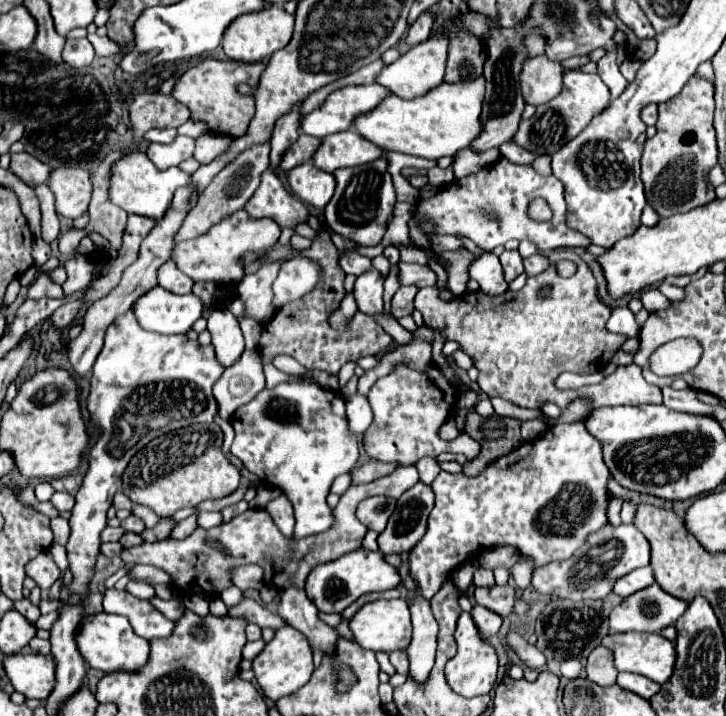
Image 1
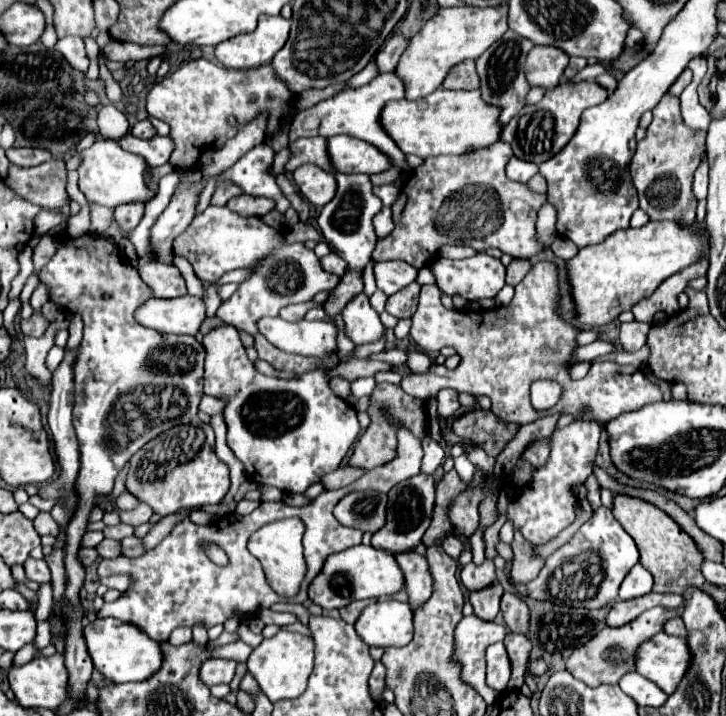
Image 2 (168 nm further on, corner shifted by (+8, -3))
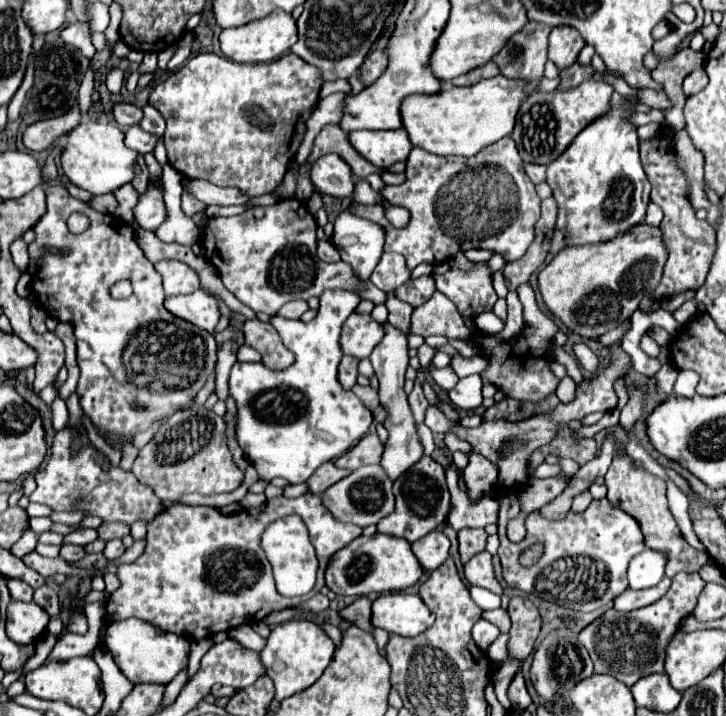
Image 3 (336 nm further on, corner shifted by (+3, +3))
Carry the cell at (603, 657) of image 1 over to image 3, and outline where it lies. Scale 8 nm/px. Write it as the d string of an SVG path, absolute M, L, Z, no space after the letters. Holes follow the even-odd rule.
M679 572L675 574L669 592L659 602L633 612L619 612L611 608L603 612L595 622L587 624L579 632L579 642L587 648L595 664L595 672L609 674L627 686L633 686L643 676L663 674L667 644L679 630L683 618L689 616L697 606L697 596L701 594L703 586L705 582L697 572Z

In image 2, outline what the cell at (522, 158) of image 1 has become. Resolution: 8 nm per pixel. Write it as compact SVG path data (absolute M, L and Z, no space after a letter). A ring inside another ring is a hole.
M512 156L506 164L506 174L510 180L518 180L518 182L528 182L534 174L538 172L536 164L530 164L526 160L518 160L516 156Z

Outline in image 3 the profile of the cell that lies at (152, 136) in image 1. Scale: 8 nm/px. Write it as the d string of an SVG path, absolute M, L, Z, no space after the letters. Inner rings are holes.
M115 102L113 104L113 116L121 126L133 126L139 124L139 120L143 118L143 112L139 106L129 104L129 102Z

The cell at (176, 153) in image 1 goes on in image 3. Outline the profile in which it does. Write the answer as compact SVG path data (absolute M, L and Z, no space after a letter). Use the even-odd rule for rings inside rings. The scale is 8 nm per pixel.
M131 126L125 134L125 144L135 150L135 152L141 152L141 154L147 154L147 152L153 152L155 148L155 142L157 138L153 134L147 134L143 132L139 126Z

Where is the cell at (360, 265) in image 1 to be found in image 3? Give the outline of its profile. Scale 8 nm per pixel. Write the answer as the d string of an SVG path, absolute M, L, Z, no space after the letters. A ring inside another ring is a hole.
M317 240L317 256L323 258L325 262L339 262L339 252L329 240Z

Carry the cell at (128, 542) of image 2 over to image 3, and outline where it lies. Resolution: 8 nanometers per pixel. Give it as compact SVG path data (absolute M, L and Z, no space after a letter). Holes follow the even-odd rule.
M109 540L109 542L105 544L103 556L105 556L107 560L115 560L115 558L119 558L123 552L125 552L125 548L123 548L123 542L121 542L121 540Z

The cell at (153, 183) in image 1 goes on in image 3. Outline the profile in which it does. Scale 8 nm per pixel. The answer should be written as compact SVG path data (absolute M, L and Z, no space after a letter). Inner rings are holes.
M81 122L71 132L67 132L67 140L63 140L61 150L61 168L65 176L79 188L89 190L91 194L107 194L117 190L123 184L129 184L135 176L135 150L127 148L123 142L123 132L109 122Z

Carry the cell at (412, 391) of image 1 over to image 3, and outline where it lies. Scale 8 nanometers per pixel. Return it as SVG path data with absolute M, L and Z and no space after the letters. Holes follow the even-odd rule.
M361 438L349 452L335 458L333 464L337 468L355 470L355 468L365 466L365 464L379 464L381 454L383 454L383 444L379 438Z

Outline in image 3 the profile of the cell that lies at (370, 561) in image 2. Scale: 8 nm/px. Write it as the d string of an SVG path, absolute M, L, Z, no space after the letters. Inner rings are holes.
M375 532L373 536L359 536L345 548L337 550L327 566L327 586L339 596L365 596L371 592L395 592L413 586L423 574L423 566L405 538Z

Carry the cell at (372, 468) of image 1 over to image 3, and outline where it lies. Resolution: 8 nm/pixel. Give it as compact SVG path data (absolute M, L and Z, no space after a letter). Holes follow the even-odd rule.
M325 462L323 466L319 466L315 470L315 474L307 480L307 486L309 486L309 492L311 494L323 494L329 486L333 486L335 482L339 482L341 478L345 478L349 474L349 470L341 470L341 468L335 468L333 462Z

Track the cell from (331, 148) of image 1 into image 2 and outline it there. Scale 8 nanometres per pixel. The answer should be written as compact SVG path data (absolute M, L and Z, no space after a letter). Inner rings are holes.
M352 136L328 138L328 158L338 172L378 174L390 168L390 160L378 148Z

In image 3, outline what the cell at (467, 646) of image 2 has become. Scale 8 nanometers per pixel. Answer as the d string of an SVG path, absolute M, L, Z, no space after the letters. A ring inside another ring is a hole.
M495 608L495 610L489 610L489 612L483 612L483 618L489 620L489 622L493 622L503 634L507 634L509 628L511 628L509 614L507 614L507 610L503 610L503 608Z

